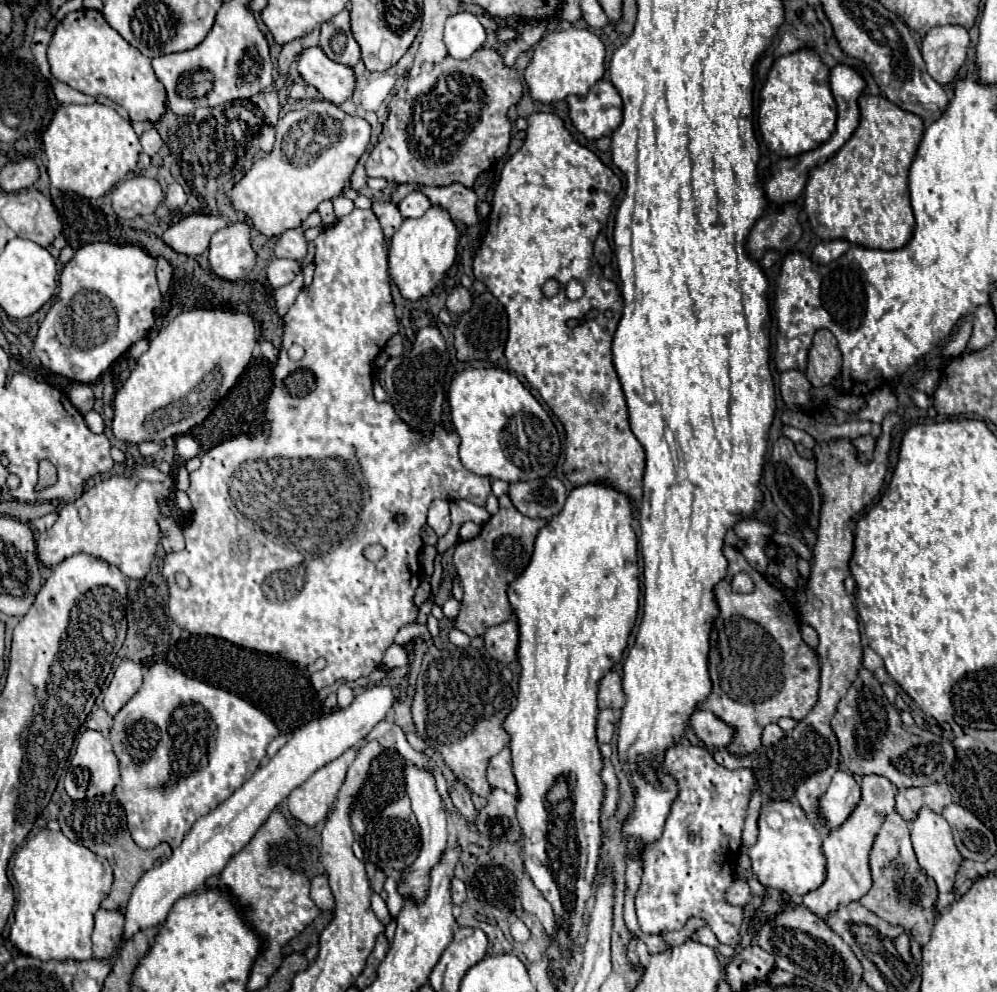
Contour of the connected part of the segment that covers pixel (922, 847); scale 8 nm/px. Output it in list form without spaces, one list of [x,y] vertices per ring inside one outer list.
[[[921,807],[917,811],[917,817],[909,823],[909,829],[911,829],[911,841],[913,841],[913,849],[915,849],[919,865],[925,869],[927,875],[931,875],[935,879],[935,883],[939,887],[939,897],[935,901],[935,909],[941,911],[943,907],[951,905],[955,899],[953,897],[953,879],[955,879],[955,873],[957,873],[963,857],[959,855],[959,851],[953,843],[949,823],[939,813],[933,813],[929,807]]]

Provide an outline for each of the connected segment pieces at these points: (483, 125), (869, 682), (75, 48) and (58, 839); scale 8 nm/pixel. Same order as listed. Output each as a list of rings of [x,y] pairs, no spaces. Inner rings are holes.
[[[481,47],[465,61],[455,61],[447,56],[441,63],[424,62],[419,75],[409,77],[407,93],[411,93],[415,99],[413,103],[401,101],[397,109],[391,111],[383,127],[383,133],[379,135],[377,145],[373,147],[365,163],[367,177],[381,177],[389,183],[417,181],[419,185],[431,185],[431,187],[445,187],[451,183],[473,187],[479,173],[487,171],[495,161],[499,161],[507,153],[511,141],[511,123],[507,119],[507,111],[511,105],[517,105],[521,101],[523,83],[517,71],[513,67],[507,67],[503,63],[503,57],[495,49]],[[453,71],[469,75],[481,83],[483,89],[473,91],[477,93],[477,97],[445,97],[441,93],[431,95],[431,91],[435,91],[433,85],[437,83],[437,79],[449,76]],[[409,135],[411,141],[415,139],[413,143],[415,153],[409,147]],[[497,147],[499,147],[499,157],[493,155]]]
[[[861,667],[857,679],[839,701],[831,723],[833,733],[839,739],[841,763],[855,775],[883,775],[891,783],[901,787],[921,787],[941,781],[951,765],[953,747],[947,739],[923,731],[919,727],[907,727],[901,723],[897,709],[887,701],[881,683],[875,675]]]
[[[79,9],[69,13],[53,31],[47,47],[47,59],[51,73],[59,81],[87,95],[109,97],[129,113],[131,123],[157,123],[165,113],[165,89],[153,73],[151,59],[137,53],[137,49],[133,49],[99,11]]]
[[[43,829],[17,851],[13,861],[13,877],[17,883],[17,905],[15,905],[15,921],[11,925],[9,939],[11,943],[25,955],[37,957],[41,961],[49,959],[75,959],[87,961],[93,957],[91,951],[91,931],[93,931],[93,915],[99,909],[101,901],[111,891],[113,871],[111,865],[95,855],[93,851],[85,849],[83,845],[75,845],[69,841],[61,831]]]

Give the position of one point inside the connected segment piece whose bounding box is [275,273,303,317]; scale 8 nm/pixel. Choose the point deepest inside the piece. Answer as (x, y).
(286, 296)

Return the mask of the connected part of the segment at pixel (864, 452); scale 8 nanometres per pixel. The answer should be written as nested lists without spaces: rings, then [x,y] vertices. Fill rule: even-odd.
[[[867,435],[867,437],[859,437],[859,439],[853,439],[853,443],[855,443],[857,451],[859,451],[861,461],[867,461],[867,459],[869,459],[869,455],[871,455],[871,451],[873,451],[875,437],[871,437],[871,435]]]

